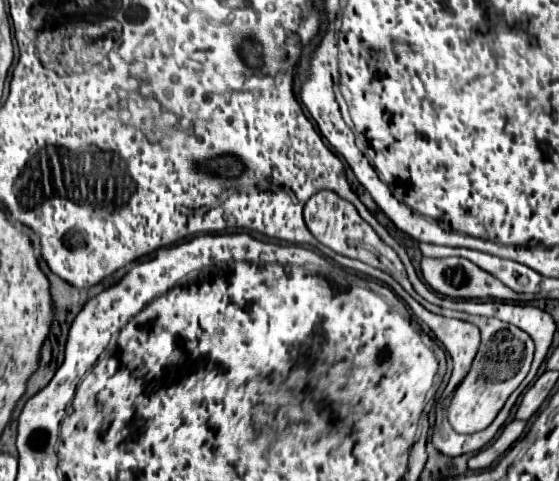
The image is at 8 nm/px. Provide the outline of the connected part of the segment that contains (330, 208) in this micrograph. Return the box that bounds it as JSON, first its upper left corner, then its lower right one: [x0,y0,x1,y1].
[304,190,414,292]

